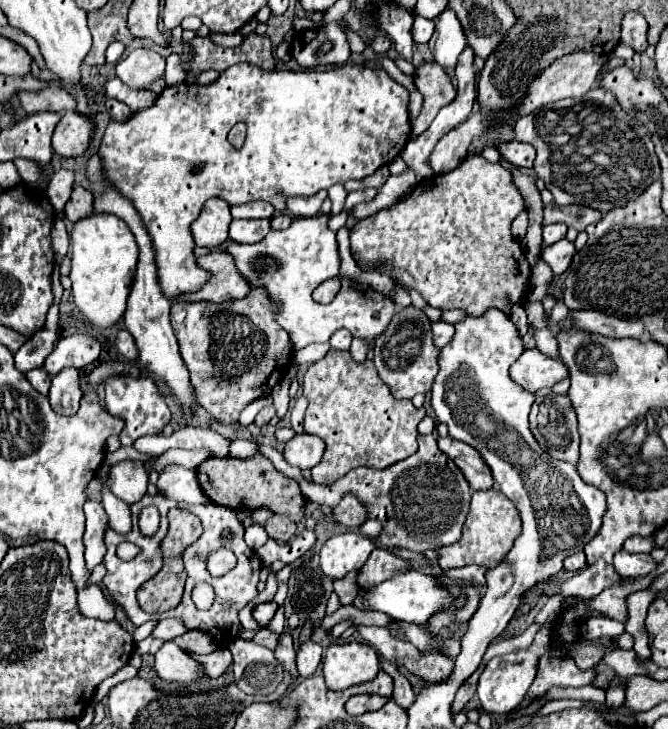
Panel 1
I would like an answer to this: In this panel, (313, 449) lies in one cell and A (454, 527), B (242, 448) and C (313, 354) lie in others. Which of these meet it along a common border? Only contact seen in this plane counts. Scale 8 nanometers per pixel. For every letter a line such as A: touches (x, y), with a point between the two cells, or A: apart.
A: touches (289, 463)
B: apart
C: apart

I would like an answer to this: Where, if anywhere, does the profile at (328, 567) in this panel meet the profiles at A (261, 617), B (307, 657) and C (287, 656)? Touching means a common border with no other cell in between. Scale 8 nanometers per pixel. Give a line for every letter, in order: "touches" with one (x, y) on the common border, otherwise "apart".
A: apart
B: apart
C: apart

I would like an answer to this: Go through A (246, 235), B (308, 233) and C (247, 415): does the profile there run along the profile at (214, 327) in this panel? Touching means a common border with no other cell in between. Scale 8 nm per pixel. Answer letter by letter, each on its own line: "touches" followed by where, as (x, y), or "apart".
A: apart
B: touches (274, 318)
C: touches (250, 403)

